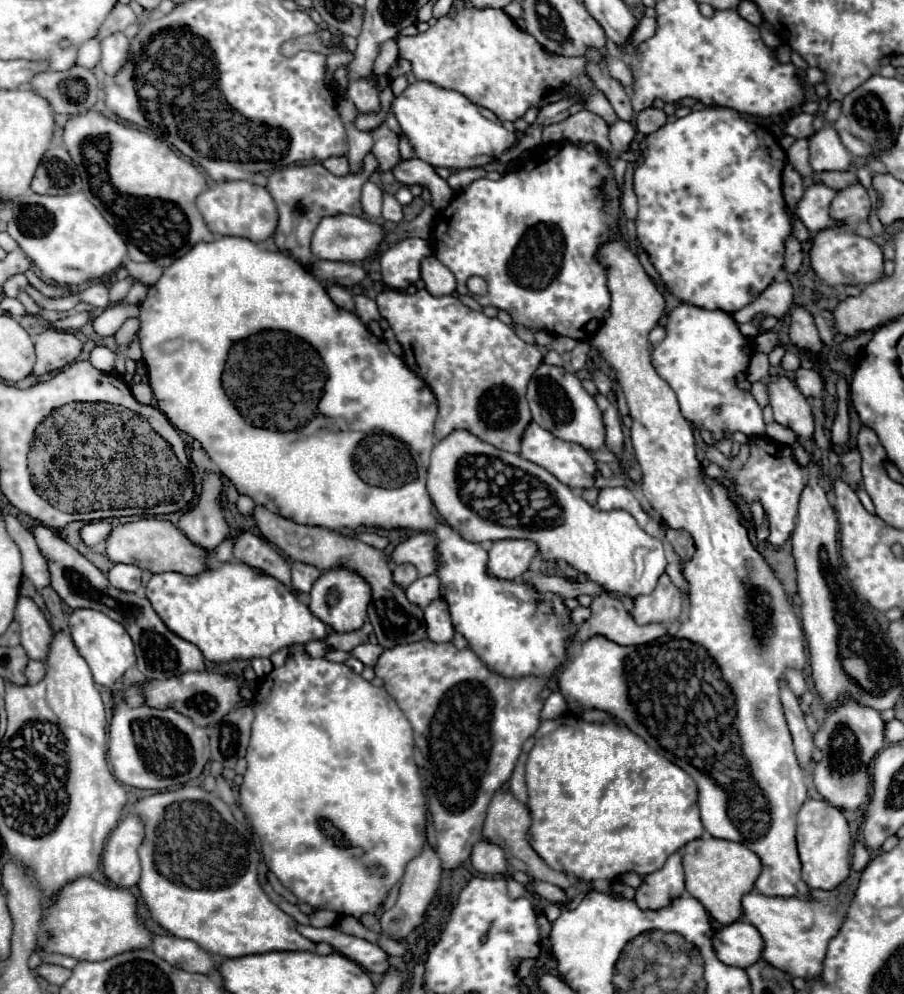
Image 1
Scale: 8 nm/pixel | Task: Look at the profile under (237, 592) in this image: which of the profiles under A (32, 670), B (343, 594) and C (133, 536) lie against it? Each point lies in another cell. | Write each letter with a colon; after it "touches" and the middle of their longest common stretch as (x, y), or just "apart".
A: apart
B: touches (316, 616)
C: touches (181, 572)

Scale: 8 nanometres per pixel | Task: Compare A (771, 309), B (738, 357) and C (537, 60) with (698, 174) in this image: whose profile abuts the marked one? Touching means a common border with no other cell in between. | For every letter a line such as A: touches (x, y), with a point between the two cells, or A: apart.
A: touches (757, 296)
B: touches (707, 308)
C: apart

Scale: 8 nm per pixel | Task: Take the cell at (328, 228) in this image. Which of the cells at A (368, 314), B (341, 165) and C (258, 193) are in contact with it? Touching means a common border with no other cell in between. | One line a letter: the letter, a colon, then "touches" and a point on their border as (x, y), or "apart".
A: apart
B: apart
C: apart

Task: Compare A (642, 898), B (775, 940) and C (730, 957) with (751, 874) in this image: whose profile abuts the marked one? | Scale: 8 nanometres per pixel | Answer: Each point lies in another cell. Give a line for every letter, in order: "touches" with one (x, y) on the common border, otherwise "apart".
A: touches (683, 872)
B: touches (741, 902)
C: touches (730, 923)

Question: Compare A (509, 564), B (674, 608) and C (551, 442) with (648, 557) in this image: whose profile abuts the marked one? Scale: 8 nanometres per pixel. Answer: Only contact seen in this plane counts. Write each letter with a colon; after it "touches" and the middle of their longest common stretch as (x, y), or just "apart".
A: touches (519, 539)
B: touches (652, 591)
C: touches (548, 472)

